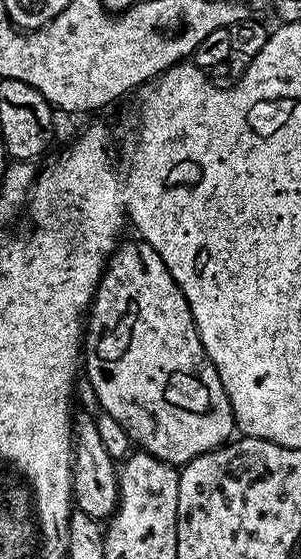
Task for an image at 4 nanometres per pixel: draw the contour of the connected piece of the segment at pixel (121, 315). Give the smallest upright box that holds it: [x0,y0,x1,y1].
[84,238,236,465]

